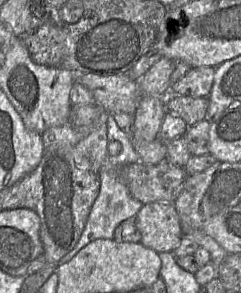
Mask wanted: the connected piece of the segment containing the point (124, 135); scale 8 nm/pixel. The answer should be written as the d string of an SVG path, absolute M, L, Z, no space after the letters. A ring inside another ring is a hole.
M109 114L107 122L107 136L109 142L120 142L122 145L122 150L118 156L108 155L106 161L104 162L99 172L100 192L92 206L85 228L76 246L61 258L59 261L59 266L69 262L82 248L94 240L114 239L116 227L124 220L136 217L137 213L144 205L142 202L132 197L128 187L120 180L117 173L118 168L140 161L139 155L134 149L130 131L122 130L114 119L114 116Z

